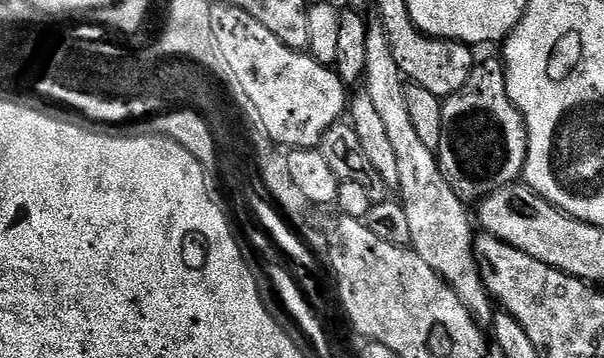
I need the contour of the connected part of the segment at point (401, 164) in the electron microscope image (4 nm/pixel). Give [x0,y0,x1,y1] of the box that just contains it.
[364,22,496,326]

